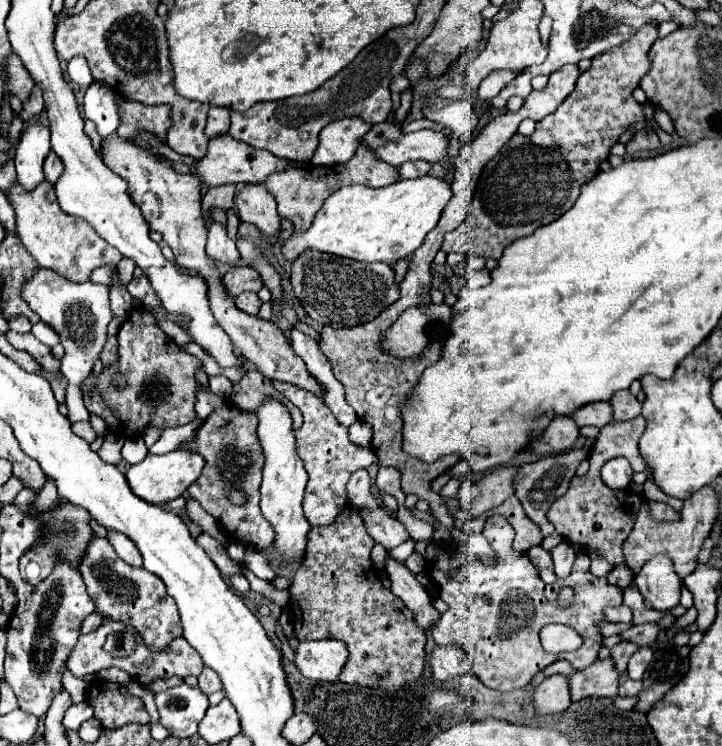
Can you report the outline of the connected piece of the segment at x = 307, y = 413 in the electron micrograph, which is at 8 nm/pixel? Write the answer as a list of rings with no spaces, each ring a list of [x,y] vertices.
[[[272,380],[272,384],[284,398],[288,398],[292,404],[296,404],[304,416],[302,426],[298,430],[294,430],[296,452],[302,458],[304,468],[310,476],[303,500],[304,515],[311,526],[328,526],[338,518],[340,510],[344,506],[348,506],[348,496],[346,496],[348,478],[358,468],[378,462],[378,458],[372,452],[372,448],[358,448],[356,444],[350,442],[348,428],[340,426],[340,422],[336,422],[336,418],[332,418],[332,412],[328,410],[328,406],[324,406],[324,402],[318,396],[308,394],[306,390],[286,384],[286,382]]]

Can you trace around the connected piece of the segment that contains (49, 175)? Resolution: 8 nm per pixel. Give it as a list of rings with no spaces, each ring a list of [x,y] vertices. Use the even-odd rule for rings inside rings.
[[[50,152],[50,154],[46,156],[46,162],[44,162],[44,174],[46,174],[46,180],[54,184],[54,182],[60,178],[62,170],[64,170],[64,166],[62,166],[60,158],[58,158],[56,154]]]

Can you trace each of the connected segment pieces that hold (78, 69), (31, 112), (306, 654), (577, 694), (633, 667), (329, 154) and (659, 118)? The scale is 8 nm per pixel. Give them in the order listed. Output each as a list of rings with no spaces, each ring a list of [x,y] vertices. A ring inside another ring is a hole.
[[[75,56],[67,64],[69,78],[80,86],[90,86],[94,78],[83,56]]]
[[[32,88],[32,94],[28,96],[28,100],[22,104],[22,110],[16,114],[24,124],[30,122],[30,118],[34,118],[36,114],[40,114],[44,110],[44,102],[42,102],[42,92],[40,88]]]
[[[316,640],[300,642],[294,650],[296,668],[310,680],[338,680],[348,650],[340,640]]]
[[[610,658],[596,660],[584,670],[576,670],[568,676],[572,702],[582,698],[614,698],[618,694],[618,672]]]
[[[650,646],[638,648],[636,654],[632,654],[632,658],[628,662],[628,676],[632,680],[642,680],[642,674],[648,668],[650,660],[652,660],[652,648]]]
[[[342,118],[330,122],[320,132],[320,146],[310,162],[314,166],[334,166],[348,162],[356,148],[358,140],[370,130],[370,124],[362,122],[360,118]]]
[[[652,106],[654,108],[654,120],[658,122],[658,126],[668,132],[668,134],[674,134],[674,120],[670,118],[670,114],[666,110],[662,110],[660,106]]]

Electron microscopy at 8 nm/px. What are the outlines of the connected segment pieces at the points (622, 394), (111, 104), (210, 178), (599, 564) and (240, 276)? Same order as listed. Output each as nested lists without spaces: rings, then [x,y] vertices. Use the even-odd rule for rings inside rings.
[[[628,390],[616,392],[612,396],[610,404],[614,408],[614,418],[616,420],[634,420],[636,416],[640,416],[640,410],[642,410],[642,404]]]
[[[94,82],[84,96],[84,114],[88,120],[95,122],[100,136],[115,133],[118,128],[118,104],[114,102],[114,90],[106,84]]]
[[[228,134],[212,138],[206,156],[194,164],[194,172],[196,172],[198,180],[202,182],[202,186],[208,186],[208,188],[216,188],[216,186],[222,186],[222,184],[264,182],[266,176],[270,176],[274,172],[282,172],[286,168],[290,168],[288,160],[276,158],[266,150],[256,150],[256,148],[252,148],[252,146],[240,142],[240,140],[234,140]]]
[[[590,552],[590,558],[592,558],[590,572],[592,572],[594,576],[606,576],[606,574],[612,570],[612,566],[610,566],[608,562],[604,562],[604,558],[600,558],[596,552]]]
[[[232,266],[224,276],[222,276],[224,288],[228,290],[228,296],[234,298],[246,290],[258,292],[262,288],[260,274],[252,270],[250,266]]]

